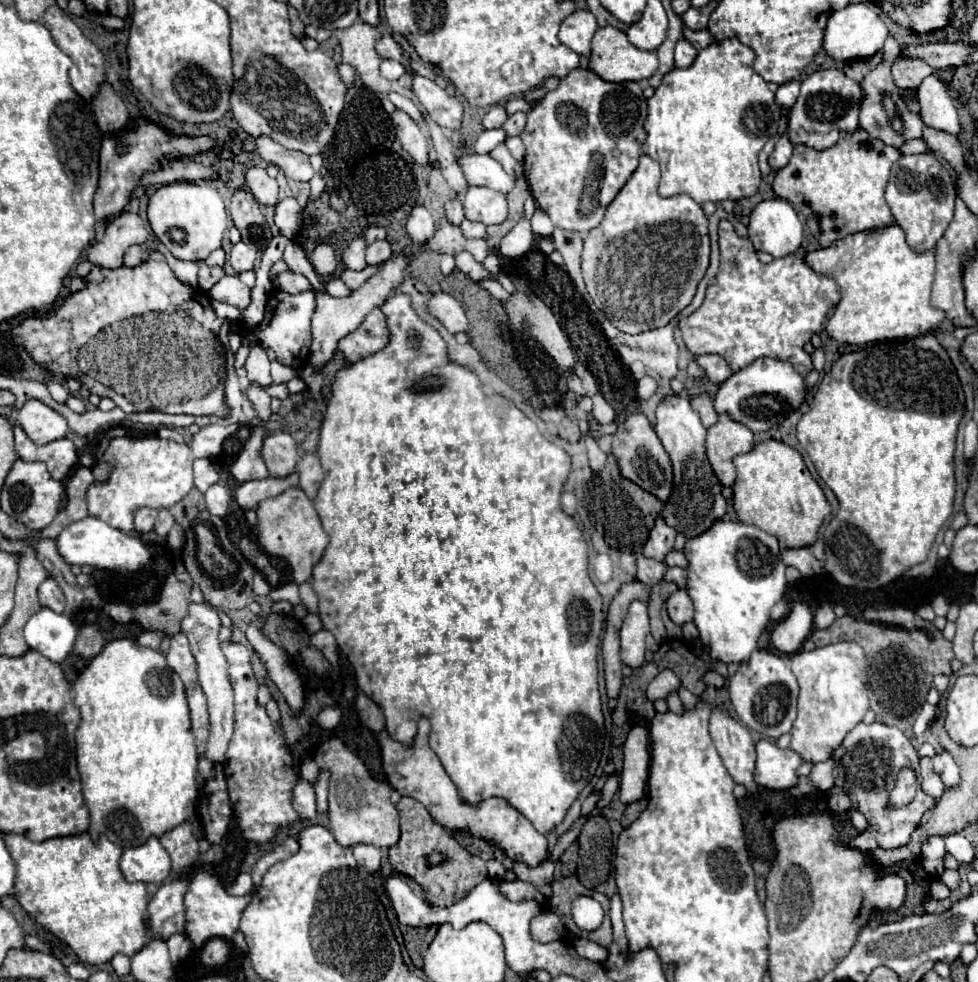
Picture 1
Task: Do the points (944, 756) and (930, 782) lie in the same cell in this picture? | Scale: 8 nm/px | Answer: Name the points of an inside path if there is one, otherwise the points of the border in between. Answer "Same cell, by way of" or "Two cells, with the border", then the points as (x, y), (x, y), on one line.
Two cells, with the border (930, 757), (932, 769), (934, 769), (934, 771), (937, 774), (939, 774), (939, 776), (941, 776), (946, 787)

